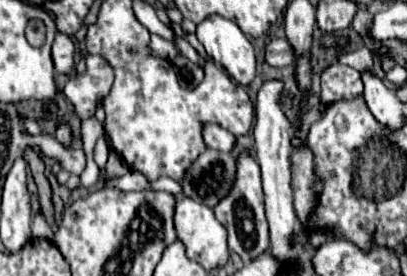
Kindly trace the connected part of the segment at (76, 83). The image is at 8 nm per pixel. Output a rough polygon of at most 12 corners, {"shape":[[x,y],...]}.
{"shape":[[87,55],[85,73],[63,93],[75,115],[91,119],[113,85],[113,69]]}

